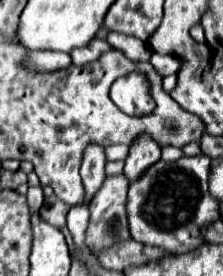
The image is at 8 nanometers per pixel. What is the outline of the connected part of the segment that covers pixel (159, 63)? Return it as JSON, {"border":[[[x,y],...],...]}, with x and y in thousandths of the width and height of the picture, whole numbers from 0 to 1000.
{"border":[[[709,188],[682,196],[673,232],[700,246],[700,261],[709,261],[717,275],[762,275],[762,268],[789,268],[789,261],[807,254],[807,217],[789,217],[780,203],[709,196]]]}

